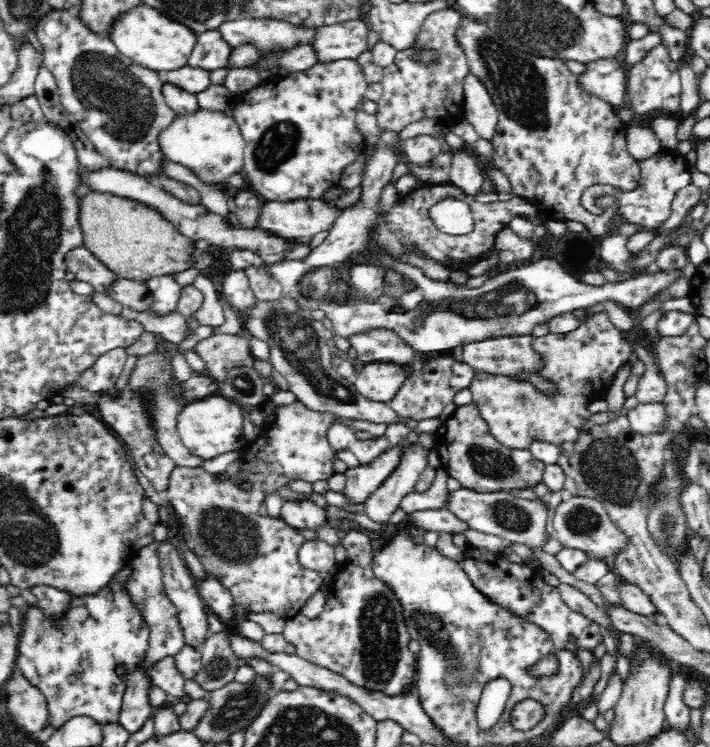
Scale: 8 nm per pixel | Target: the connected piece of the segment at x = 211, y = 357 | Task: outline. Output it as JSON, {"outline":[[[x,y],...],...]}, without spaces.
{"outline":[[[212,334],[198,342],[197,351],[206,363],[208,376],[218,384],[230,370],[252,366],[254,359],[246,334]]]}

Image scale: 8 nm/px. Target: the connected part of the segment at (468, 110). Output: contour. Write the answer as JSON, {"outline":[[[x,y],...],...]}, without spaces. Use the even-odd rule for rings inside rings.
{"outline":[[[468,74],[464,82],[464,113],[479,138],[490,141],[500,118],[492,96],[478,77]]]}

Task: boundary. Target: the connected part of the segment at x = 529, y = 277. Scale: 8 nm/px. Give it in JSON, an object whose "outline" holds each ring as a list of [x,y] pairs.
{"outline":[[[381,145],[365,163],[364,177],[360,184],[362,196],[353,206],[340,210],[340,216],[334,221],[328,230],[328,236],[319,246],[311,249],[310,254],[303,260],[285,258],[274,264],[260,265],[261,270],[264,270],[269,278],[280,284],[283,295],[296,301],[298,307],[308,311],[324,310],[326,318],[332,322],[333,334],[350,339],[351,336],[360,335],[366,331],[388,329],[396,331],[397,335],[416,350],[436,354],[450,353],[460,344],[465,345],[500,336],[531,334],[534,327],[544,325],[558,315],[586,309],[605,300],[614,300],[625,309],[636,308],[647,300],[651,301],[683,274],[683,271],[664,273],[659,270],[655,273],[643,273],[621,282],[605,281],[604,284],[589,285],[569,275],[556,259],[550,257],[513,270],[502,269],[496,276],[476,288],[468,284],[458,286],[449,280],[434,280],[417,266],[387,252],[387,249],[375,240],[375,230],[379,227],[381,195],[384,188],[391,183],[392,172],[398,161],[399,157],[390,146]]]}

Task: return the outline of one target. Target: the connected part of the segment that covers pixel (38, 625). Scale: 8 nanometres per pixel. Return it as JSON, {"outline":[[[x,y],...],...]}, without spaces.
{"outline":[[[130,565],[121,571],[116,574],[111,586],[104,588],[100,594],[88,595],[86,598],[72,596],[70,610],[67,610],[59,628],[52,627],[48,619],[43,619],[44,614],[37,606],[30,606],[22,617],[23,630],[18,634],[20,648],[17,671],[21,671],[44,693],[49,710],[49,724],[55,729],[77,716],[90,717],[101,725],[116,723],[126,688],[124,675],[118,675],[117,667],[124,666],[126,674],[130,673],[148,651],[148,625],[124,589],[131,572]]]}

